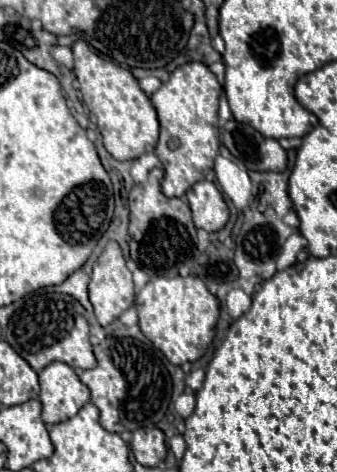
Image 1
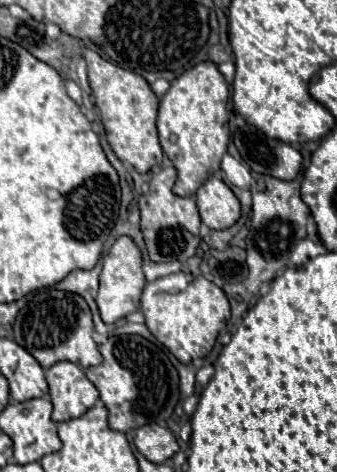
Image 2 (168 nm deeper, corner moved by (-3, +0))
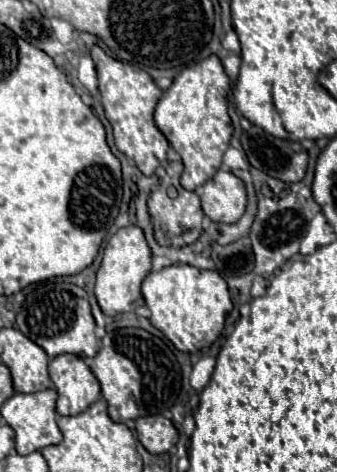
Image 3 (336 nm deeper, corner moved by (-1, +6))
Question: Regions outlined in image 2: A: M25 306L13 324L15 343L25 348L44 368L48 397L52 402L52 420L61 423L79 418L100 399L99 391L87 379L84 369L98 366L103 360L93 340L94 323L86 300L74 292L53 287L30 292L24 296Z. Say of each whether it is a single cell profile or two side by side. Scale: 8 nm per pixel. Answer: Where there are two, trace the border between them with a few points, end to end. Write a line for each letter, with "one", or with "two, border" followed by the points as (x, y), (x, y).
A: two, border (84, 368), (72, 361), (61, 360), (56, 361), (44, 370)

